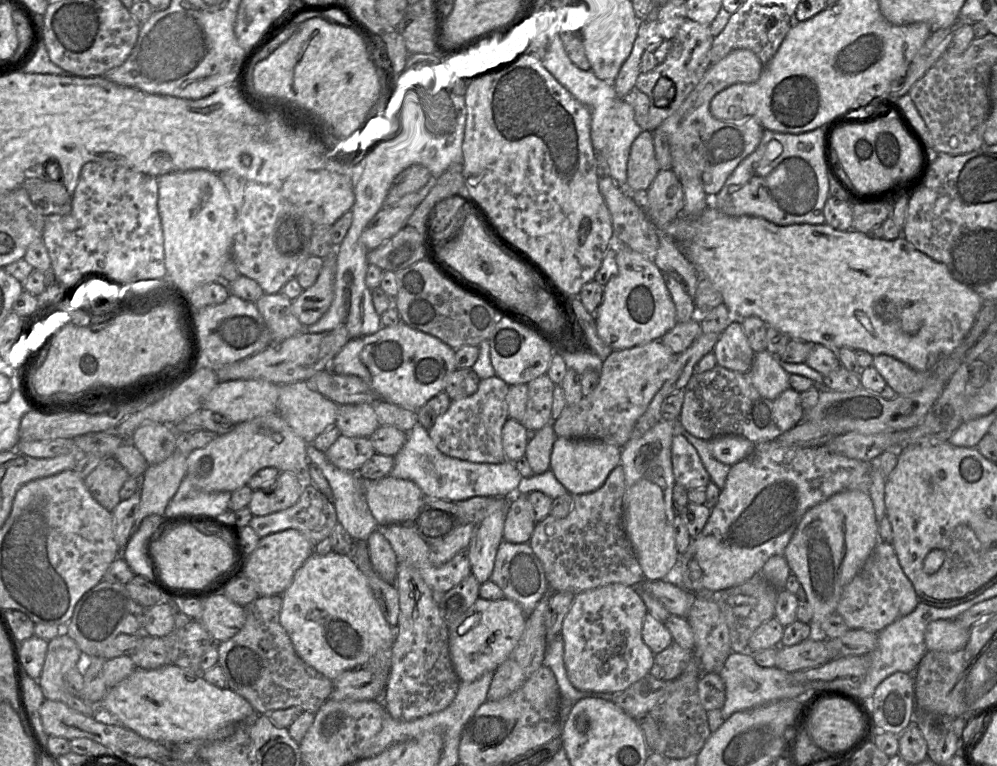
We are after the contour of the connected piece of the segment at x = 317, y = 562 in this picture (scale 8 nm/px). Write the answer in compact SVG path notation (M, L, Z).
M334 551L324 556L313 553L295 573L292 583L281 596L280 623L289 635L296 654L332 681L346 671L361 668L377 652L392 650L395 628L384 618L366 577L350 555Z

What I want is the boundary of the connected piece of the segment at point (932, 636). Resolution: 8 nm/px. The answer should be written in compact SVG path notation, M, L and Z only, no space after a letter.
M940 619L928 624L924 636L928 651L955 652L965 647L970 629L960 627L955 620Z

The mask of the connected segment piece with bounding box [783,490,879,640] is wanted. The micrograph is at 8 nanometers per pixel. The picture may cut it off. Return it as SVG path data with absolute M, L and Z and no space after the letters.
M859 490L836 493L827 500L808 509L802 516L783 555L788 562L791 573L797 577L802 588L805 590L806 601L812 607L810 639L825 639L825 635L820 630L821 623L828 615L836 612L843 588L861 570L878 542L878 525L869 493Z

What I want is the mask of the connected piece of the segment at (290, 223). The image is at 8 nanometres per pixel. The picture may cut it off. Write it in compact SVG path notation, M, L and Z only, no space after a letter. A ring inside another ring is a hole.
M247 183L243 205L236 211L231 259L239 274L255 280L264 293L279 293L310 256L313 228L311 220L281 195L276 184Z

